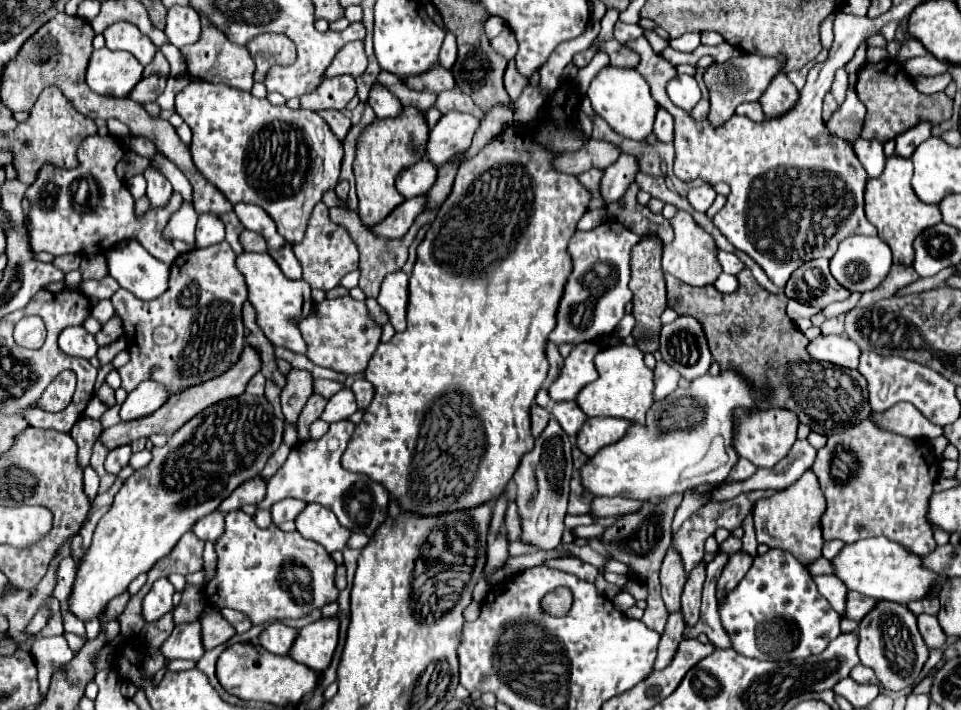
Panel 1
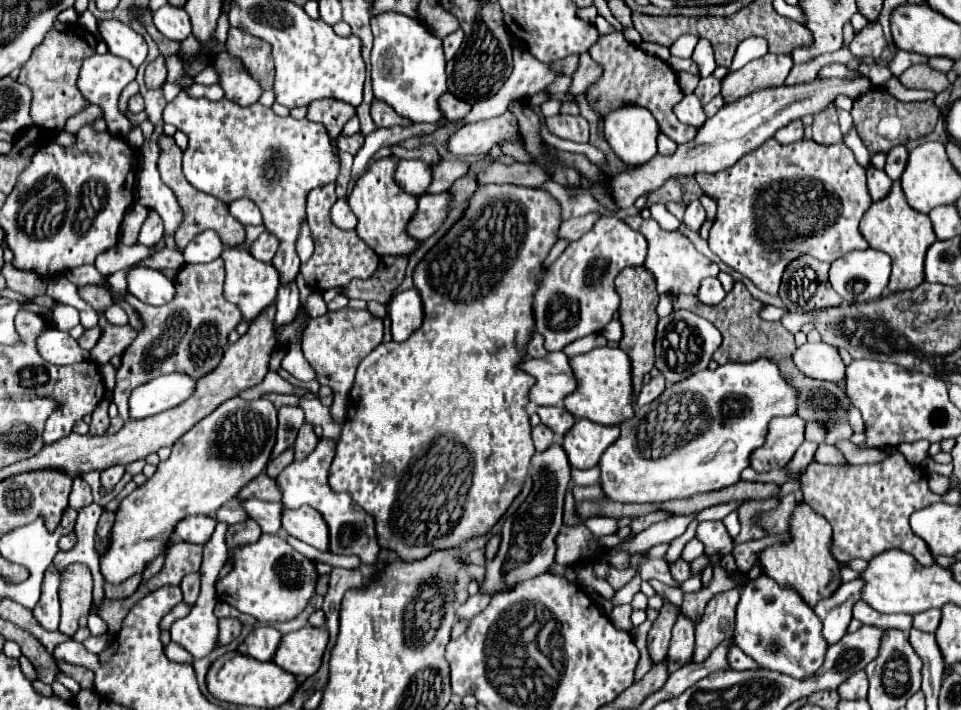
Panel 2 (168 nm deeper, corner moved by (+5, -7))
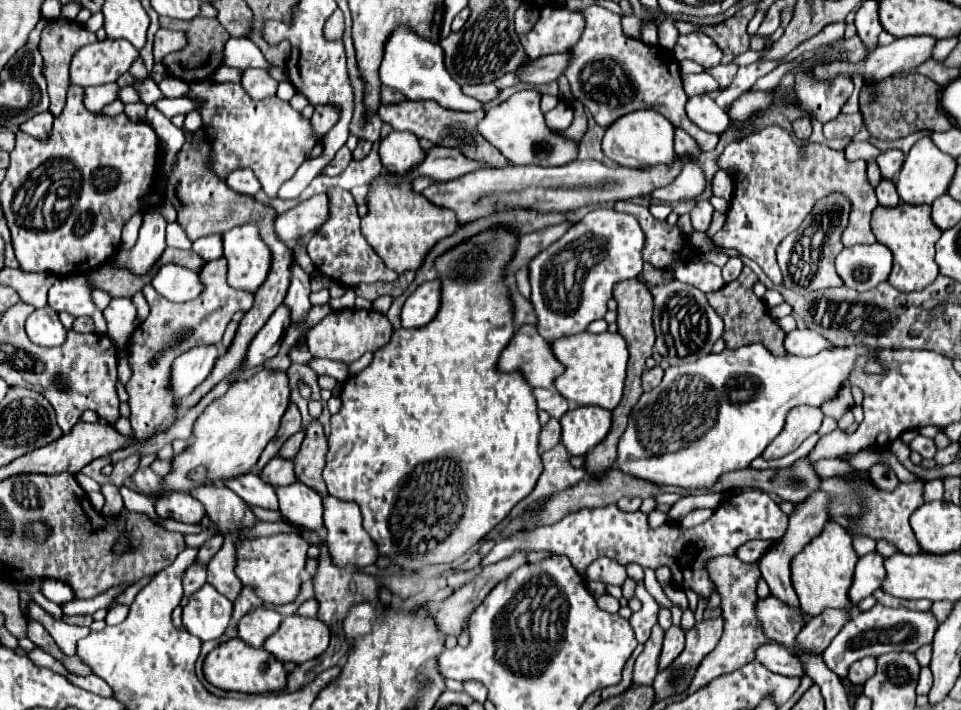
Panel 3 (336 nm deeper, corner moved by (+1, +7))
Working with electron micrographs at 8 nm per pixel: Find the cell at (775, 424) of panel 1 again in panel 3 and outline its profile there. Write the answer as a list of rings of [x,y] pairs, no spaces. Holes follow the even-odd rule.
[[[799,405],[793,407],[787,415],[783,431],[773,439],[769,449],[765,449],[763,459],[779,459],[793,453],[809,435],[813,435],[823,421],[823,413],[817,407]]]

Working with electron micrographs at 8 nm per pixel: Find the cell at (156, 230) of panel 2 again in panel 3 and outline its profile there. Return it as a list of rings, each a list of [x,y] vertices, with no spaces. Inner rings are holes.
[[[147,211],[143,215],[143,225],[139,229],[137,245],[131,251],[119,251],[115,257],[115,267],[127,267],[135,275],[143,275],[165,251],[165,225],[163,215]]]

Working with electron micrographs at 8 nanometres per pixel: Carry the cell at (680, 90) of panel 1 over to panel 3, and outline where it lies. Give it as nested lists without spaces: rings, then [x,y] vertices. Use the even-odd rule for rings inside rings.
[[[707,93],[689,97],[687,115],[703,131],[709,131],[709,133],[715,133],[715,135],[721,135],[729,127],[727,113],[721,107],[717,107],[713,97],[707,95]]]

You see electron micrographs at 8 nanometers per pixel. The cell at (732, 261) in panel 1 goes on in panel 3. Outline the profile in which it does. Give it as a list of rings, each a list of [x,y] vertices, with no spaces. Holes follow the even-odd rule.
[[[737,257],[729,259],[727,265],[723,267],[723,279],[725,279],[725,283],[735,281],[735,279],[741,275],[741,269],[743,269],[743,263],[741,263]]]

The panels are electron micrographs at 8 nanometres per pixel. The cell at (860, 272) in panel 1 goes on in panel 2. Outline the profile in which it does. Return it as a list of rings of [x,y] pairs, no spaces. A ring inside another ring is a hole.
[[[865,249],[851,251],[831,263],[829,281],[833,289],[849,303],[863,303],[879,297],[891,273],[891,259],[887,253]]]

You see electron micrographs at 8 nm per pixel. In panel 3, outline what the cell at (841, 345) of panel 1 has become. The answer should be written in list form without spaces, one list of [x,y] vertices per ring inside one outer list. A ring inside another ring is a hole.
[[[795,329],[795,331],[787,333],[785,349],[791,355],[811,357],[811,355],[823,351],[823,349],[833,349],[833,343],[827,341],[821,333],[815,333],[811,329]]]

